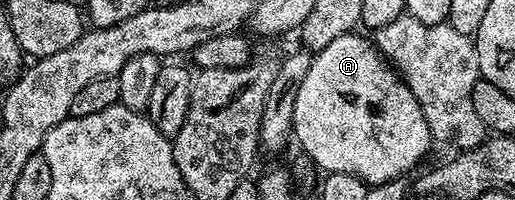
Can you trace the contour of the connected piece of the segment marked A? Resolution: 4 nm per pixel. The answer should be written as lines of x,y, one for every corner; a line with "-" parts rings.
357,34
335,38
334,42
313,55
310,70
298,86
294,105
292,131
305,157
325,173
354,174
365,184
388,184
404,176
431,148
434,141
430,126
418,106
418,98
410,94
410,86
400,73
385,60
375,43

